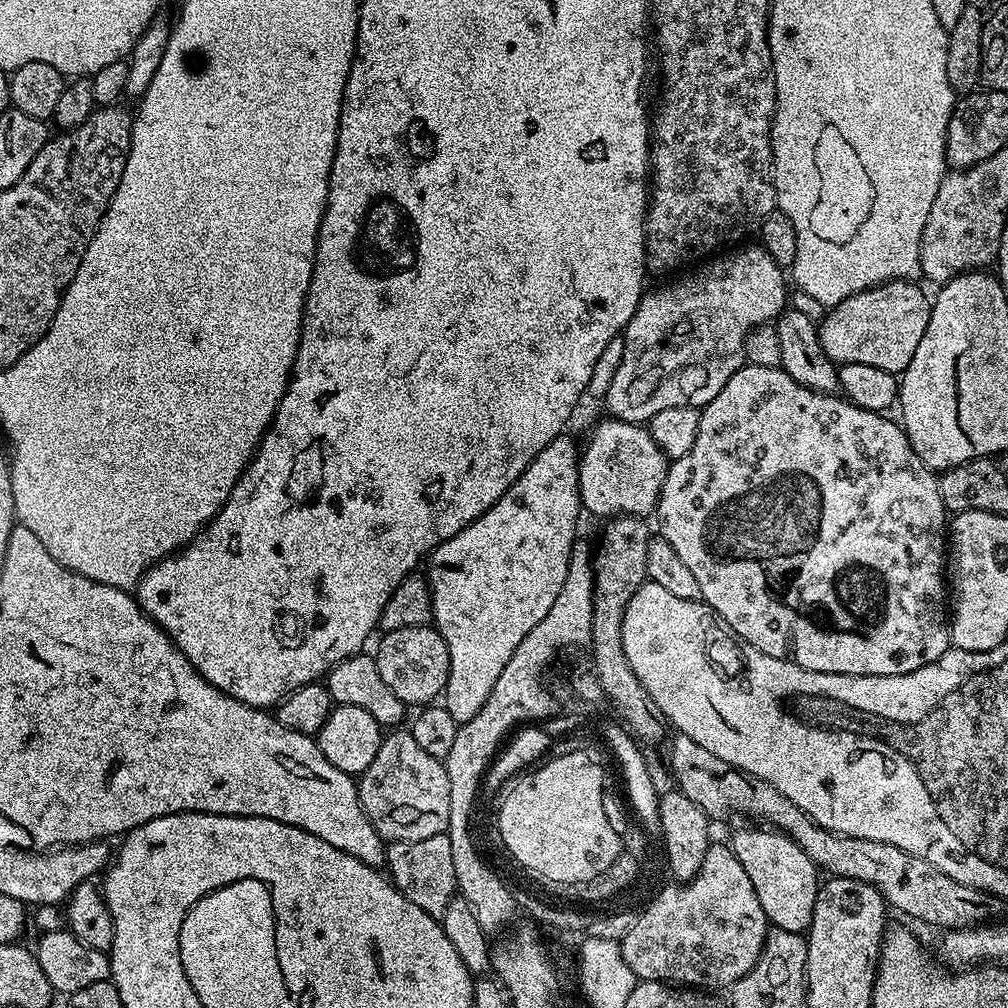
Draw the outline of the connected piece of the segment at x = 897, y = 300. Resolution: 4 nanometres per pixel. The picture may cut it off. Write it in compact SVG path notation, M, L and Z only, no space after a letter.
M889 280L872 288L872 366L878 366L878 370L893 374L904 372L906 366L910 366L910 358L914 358L914 350L918 350L918 342L922 342L922 334L926 334L932 300L918 285L911 280Z

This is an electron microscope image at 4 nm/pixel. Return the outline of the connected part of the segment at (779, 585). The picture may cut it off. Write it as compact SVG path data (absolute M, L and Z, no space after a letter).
M745 363L729 378L726 386L722 386L722 390L718 390L716 397L700 409L698 438L694 438L694 446L690 446L690 454L669 463L666 482L662 486L662 494L658 498L654 513L654 521L656 520L657 526L660 527L657 528L659 535L664 536L666 542L670 542L670 546L674 546L678 558L682 558L682 563L690 569L690 574L694 574L694 579L698 581L700 599L711 606L731 626L734 634L738 634L746 642L750 642L750 646L758 646L758 650L762 650L762 654L770 654L774 658L782 658L783 660L790 659L806 670L818 670L826 674L893 676L894 674L910 674L910 670L918 670L922 666L942 658L942 654L948 652L950 616L946 611L946 509L942 502L942 494L938 494L938 476L933 469L924 465L922 458L918 458L918 454L910 446L903 427L895 419L892 421L887 420L888 418L887 415L879 412L862 410L857 404L848 403L847 399L833 398L831 395L810 390L806 386L794 382L794 378L790 378L790 374L786 374L781 367L766 368Z

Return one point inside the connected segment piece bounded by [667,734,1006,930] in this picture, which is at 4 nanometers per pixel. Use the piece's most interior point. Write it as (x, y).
(912, 885)

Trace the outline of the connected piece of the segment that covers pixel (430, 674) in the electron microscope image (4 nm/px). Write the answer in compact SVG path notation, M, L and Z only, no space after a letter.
M431 625L422 627L403 627L385 633L374 659L386 686L401 698L406 706L416 708L429 705L439 693L447 689L449 678L449 650L439 631Z

